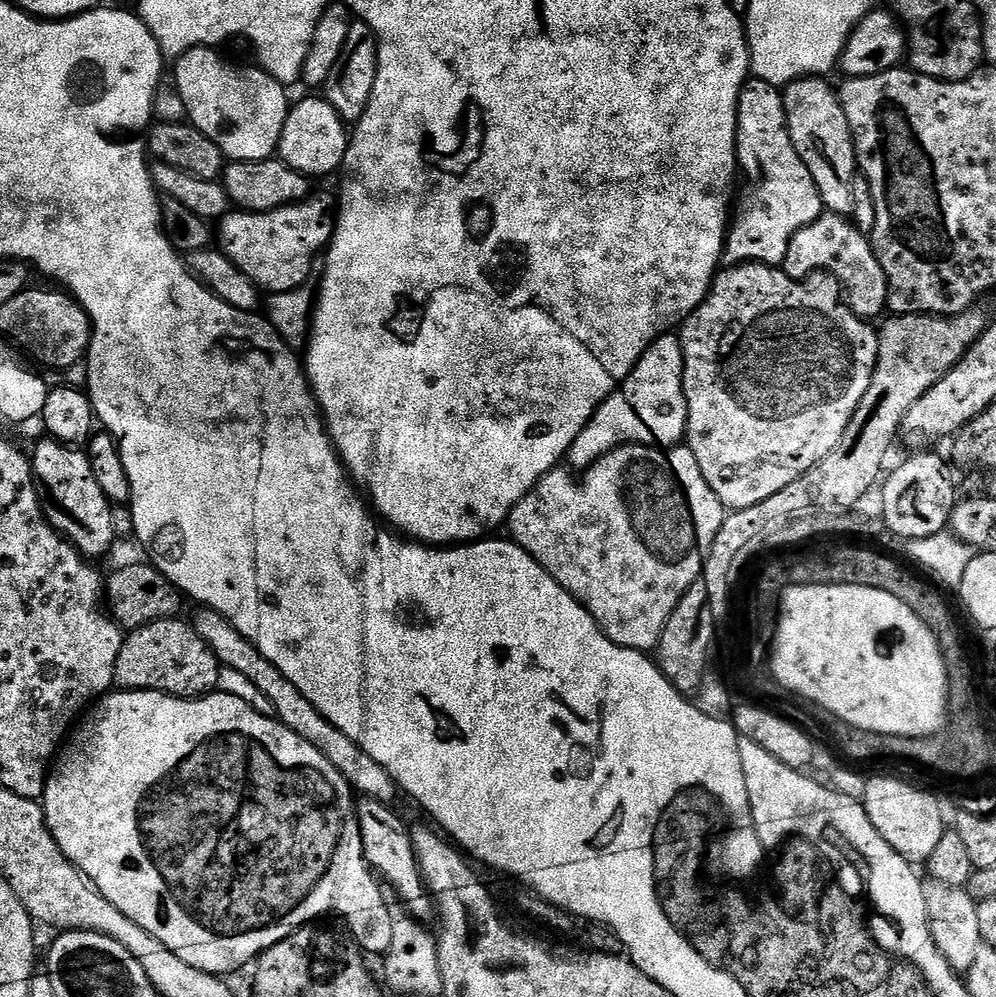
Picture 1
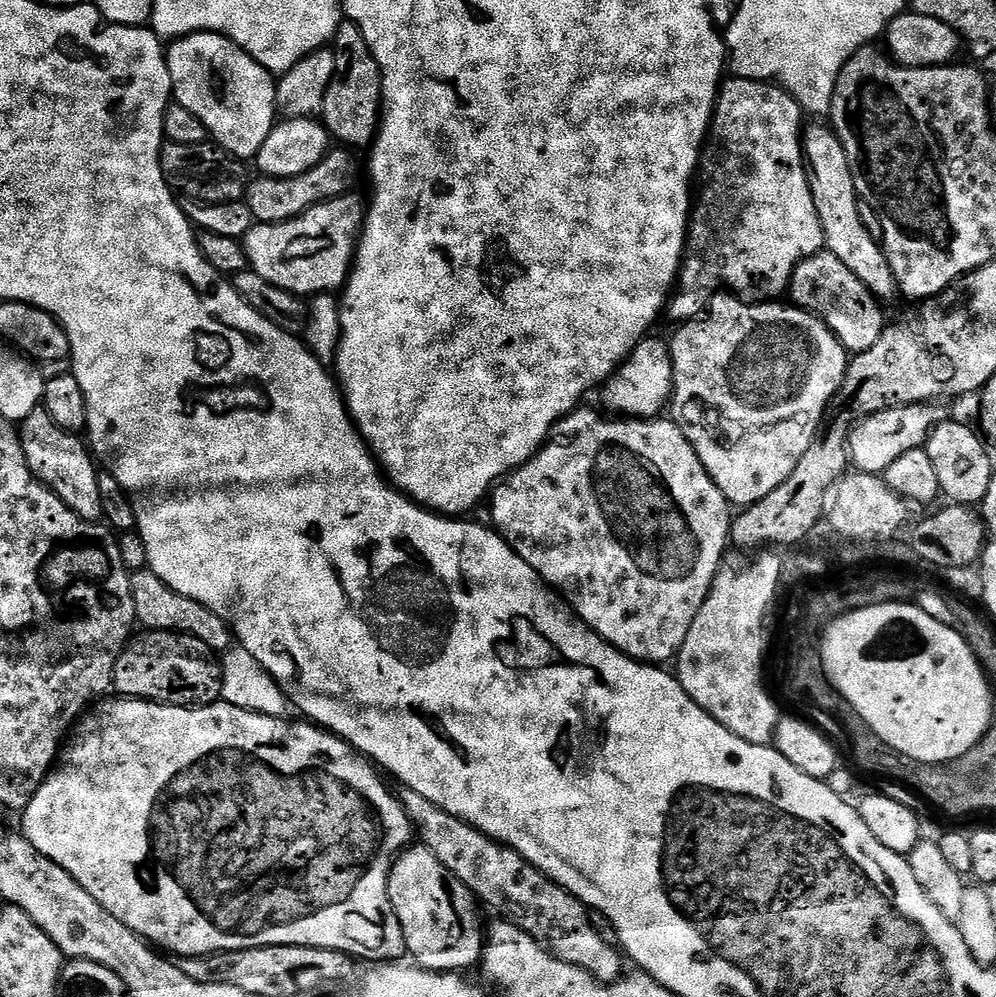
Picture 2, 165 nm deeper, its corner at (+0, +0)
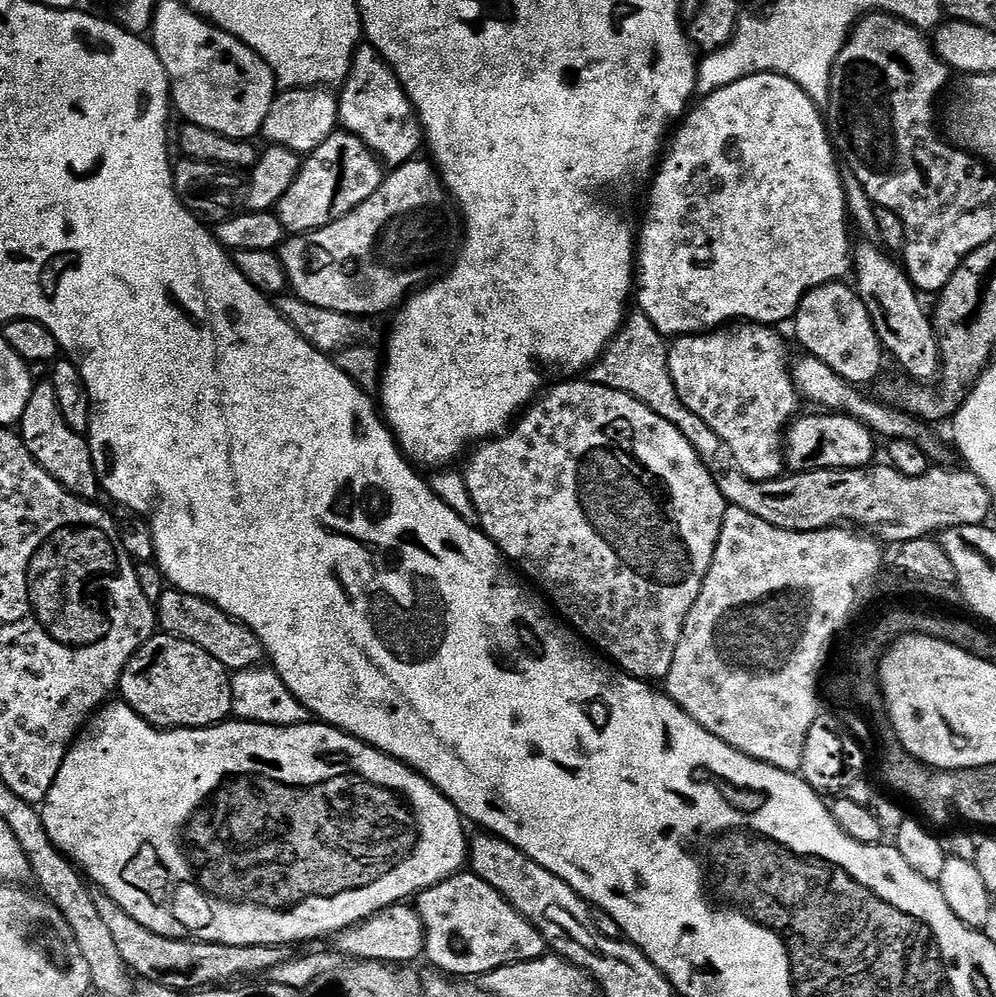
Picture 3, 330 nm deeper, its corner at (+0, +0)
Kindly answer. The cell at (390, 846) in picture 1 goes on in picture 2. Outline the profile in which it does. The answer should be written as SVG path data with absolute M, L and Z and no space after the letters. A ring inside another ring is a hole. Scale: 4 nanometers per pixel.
M413 843L392 861L388 897L406 938L407 955L419 967L429 972L460 974L465 971L463 968L475 969L479 965L486 936L476 913L478 901L467 886L455 880L446 866L430 854L427 846Z

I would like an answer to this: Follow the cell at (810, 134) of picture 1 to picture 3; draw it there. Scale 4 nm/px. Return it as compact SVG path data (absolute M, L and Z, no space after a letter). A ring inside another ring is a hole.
M872 242L857 243L852 249L851 271L856 272L854 287L859 294L860 300L868 307L872 314L874 328L880 339L880 347L884 349L889 357L892 356L900 363L900 368L905 372L905 377L916 382L932 382L941 375L942 361L940 358L940 342L936 335L936 330L932 326L932 316L924 313L924 308L920 305L921 293L916 291L916 287L908 281L908 274L899 263L896 264L881 247Z

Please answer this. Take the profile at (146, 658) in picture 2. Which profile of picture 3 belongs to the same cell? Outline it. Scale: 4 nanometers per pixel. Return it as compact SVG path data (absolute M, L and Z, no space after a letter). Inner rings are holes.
M154 634L128 659L118 685L119 699L161 729L209 728L232 716L232 681L222 666L202 646L176 636Z

